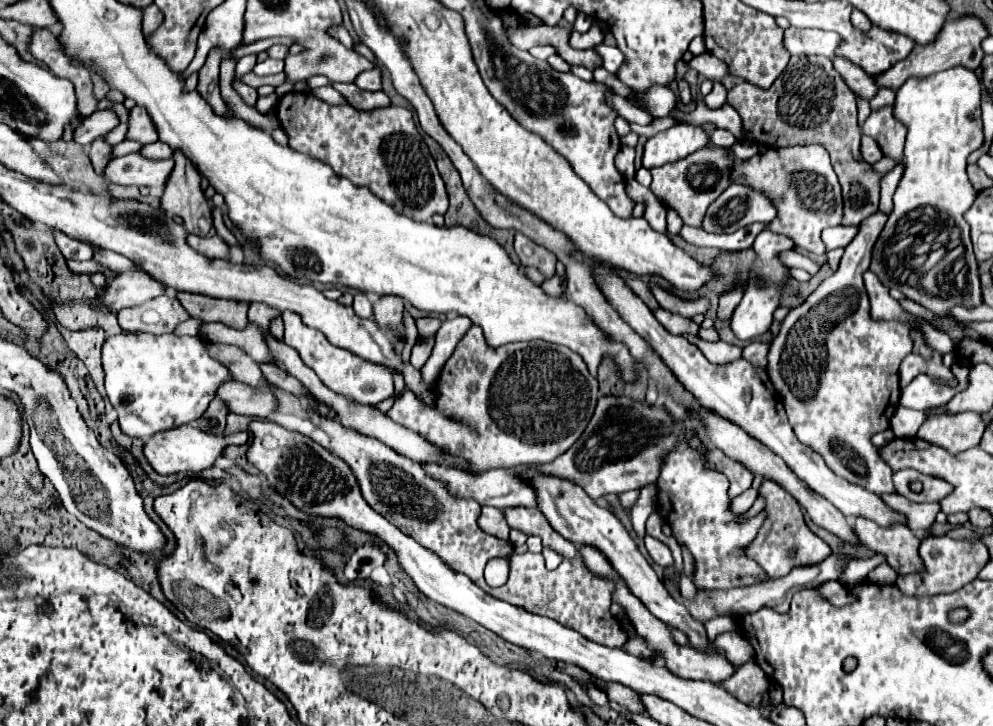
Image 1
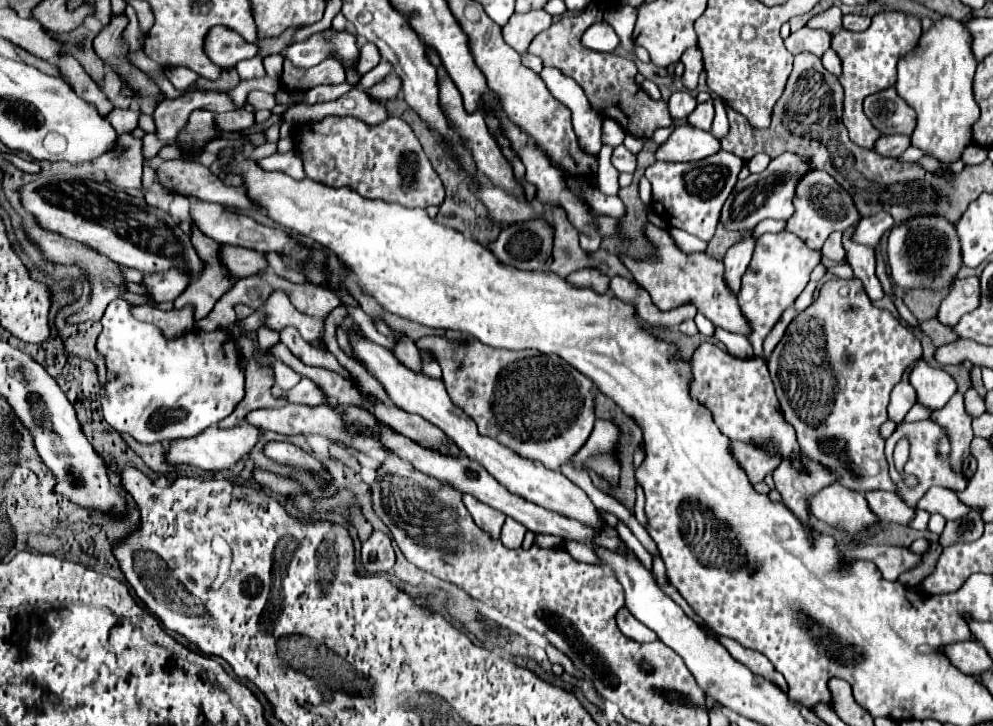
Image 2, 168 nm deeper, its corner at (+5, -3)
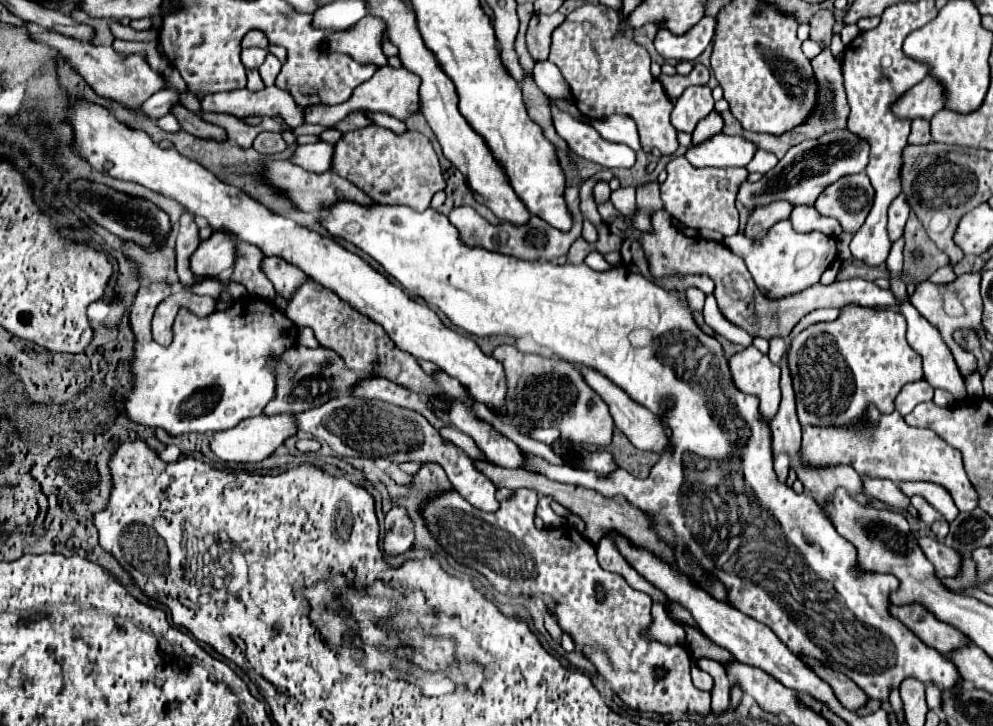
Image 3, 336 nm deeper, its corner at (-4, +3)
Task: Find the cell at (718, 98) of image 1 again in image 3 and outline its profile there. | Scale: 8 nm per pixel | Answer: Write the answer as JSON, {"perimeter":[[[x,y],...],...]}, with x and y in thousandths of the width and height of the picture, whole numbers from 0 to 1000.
{"perimeter":[[[717,153],[713,161],[709,161],[709,164],[703,167],[703,172],[701,172],[699,183],[697,183],[697,197],[699,197],[699,200],[701,200],[701,197],[707,197],[707,194],[711,194],[713,189],[725,183],[725,180],[727,180],[727,172],[729,172],[729,169],[727,169],[725,156],[723,156],[723,153]]]}

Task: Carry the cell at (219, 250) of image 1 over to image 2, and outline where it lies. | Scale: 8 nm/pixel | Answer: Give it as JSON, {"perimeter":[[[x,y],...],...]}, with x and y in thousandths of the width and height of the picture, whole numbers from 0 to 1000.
{"perimeter":[[[227,337],[223,343],[223,360],[239,384],[259,379],[271,368],[265,348],[257,348],[253,343],[233,340],[233,337]]]}

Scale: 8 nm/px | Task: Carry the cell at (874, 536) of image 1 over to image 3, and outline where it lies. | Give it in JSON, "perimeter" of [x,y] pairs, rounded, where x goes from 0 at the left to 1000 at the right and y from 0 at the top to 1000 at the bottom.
{"perimeter":[[[804,627],[798,629],[796,635],[798,635],[798,643],[800,643],[804,660],[808,663],[810,674],[824,693],[830,693],[830,685],[836,685],[846,671],[854,674],[856,682],[864,682],[868,676],[866,654],[854,640],[842,640],[842,643],[834,643],[834,646],[818,646],[818,643],[810,643],[804,635]]]}

